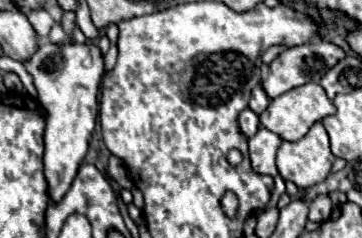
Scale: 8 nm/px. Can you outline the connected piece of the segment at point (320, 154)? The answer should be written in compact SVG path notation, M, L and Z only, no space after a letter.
M315 123L299 141L283 141L277 151L279 175L285 181L293 181L299 189L321 183L331 173L333 161L323 123Z

